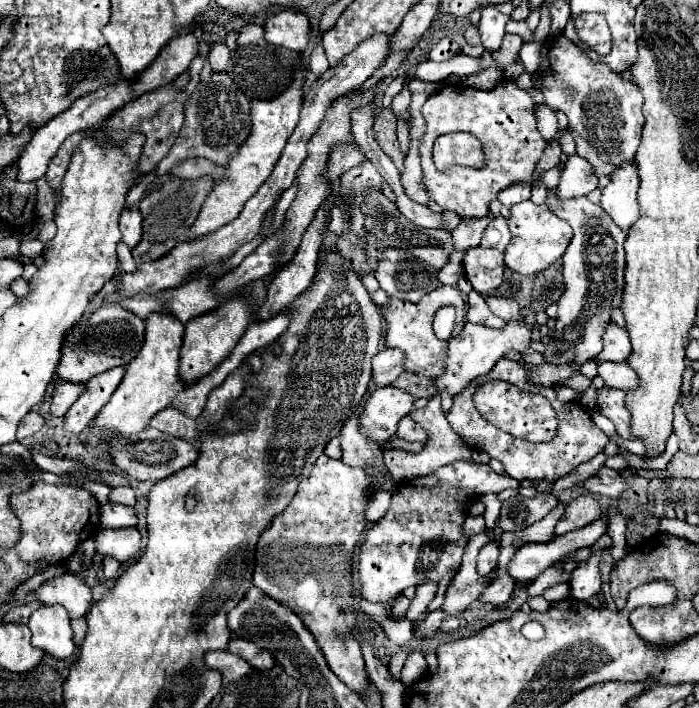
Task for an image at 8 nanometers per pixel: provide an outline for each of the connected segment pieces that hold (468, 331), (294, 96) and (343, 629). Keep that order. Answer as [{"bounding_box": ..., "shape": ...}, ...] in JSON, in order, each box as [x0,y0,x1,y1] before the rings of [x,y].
[{"bounding_box":[435,306,537,394],"shape":[[[525,306],[519,310],[519,318],[517,320],[509,320],[505,324],[505,328],[501,330],[493,330],[487,326],[477,326],[477,324],[465,324],[461,334],[457,338],[449,340],[449,362],[447,362],[447,370],[445,376],[435,378],[435,386],[441,390],[449,390],[449,394],[457,394],[465,390],[465,384],[469,384],[469,380],[475,380],[477,376],[487,374],[495,362],[505,356],[507,352],[515,350],[519,354],[523,354],[531,342],[533,342],[533,328],[527,324],[527,318],[533,316],[537,310],[533,306]]]},{"bounding_box":[191,70,303,238],"shape":[[[297,70],[297,80],[293,80],[293,88],[289,88],[289,92],[283,92],[281,96],[277,96],[277,100],[255,100],[253,102],[253,112],[251,112],[253,134],[249,136],[249,142],[245,142],[241,146],[241,152],[237,152],[237,156],[233,156],[233,160],[229,160],[229,168],[225,172],[225,184],[215,184],[213,192],[209,192],[209,196],[199,212],[199,218],[193,224],[191,238],[215,232],[217,228],[235,220],[239,216],[239,212],[243,210],[243,204],[267,180],[267,176],[271,174],[275,162],[279,160],[279,156],[285,148],[287,138],[291,136],[293,128],[299,122],[301,94],[303,94],[301,86],[303,86],[303,74],[301,74],[301,70]]]},{"bounding_box":[253,454,371,692],"shape":[[[321,454],[321,458],[317,458],[317,462],[313,464],[309,478],[305,478],[299,484],[291,504],[279,516],[275,516],[273,522],[261,532],[255,548],[255,570],[253,570],[253,586],[263,590],[275,602],[285,604],[301,618],[301,622],[315,636],[317,646],[321,648],[331,672],[355,692],[361,692],[367,688],[367,684],[371,684],[363,668],[359,640],[353,634],[357,612],[353,610],[355,596],[353,596],[353,568],[351,568],[353,552],[365,530],[365,508],[369,496],[371,496],[369,480],[363,468],[351,468],[341,460]]]}]

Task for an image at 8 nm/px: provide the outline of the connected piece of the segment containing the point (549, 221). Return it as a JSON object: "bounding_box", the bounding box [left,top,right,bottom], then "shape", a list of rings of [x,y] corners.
{"bounding_box":[505,200,573,274],"shape":[[[531,200],[515,204],[511,208],[511,218],[507,224],[513,238],[505,250],[505,264],[519,274],[537,274],[547,270],[555,260],[565,254],[573,236],[573,230],[565,220],[555,216],[545,204],[535,206]]]}

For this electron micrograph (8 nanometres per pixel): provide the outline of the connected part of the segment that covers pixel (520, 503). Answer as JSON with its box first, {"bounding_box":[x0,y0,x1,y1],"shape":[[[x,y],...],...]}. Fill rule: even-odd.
{"bounding_box":[499,494,557,532],"shape":[[[517,494],[503,502],[499,526],[511,532],[527,528],[533,522],[545,518],[553,510],[553,506],[557,506],[553,494],[539,494],[535,498],[523,498],[521,494]]]}

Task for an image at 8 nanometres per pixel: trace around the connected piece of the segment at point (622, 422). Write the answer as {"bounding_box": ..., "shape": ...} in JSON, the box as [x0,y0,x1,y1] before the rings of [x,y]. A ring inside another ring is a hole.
{"bounding_box":[597,388,635,440],"shape":[[[601,388],[597,392],[597,408],[601,408],[601,412],[615,424],[617,434],[625,440],[635,440],[635,436],[631,434],[631,412],[625,406],[625,392],[617,392],[611,388]]]}

